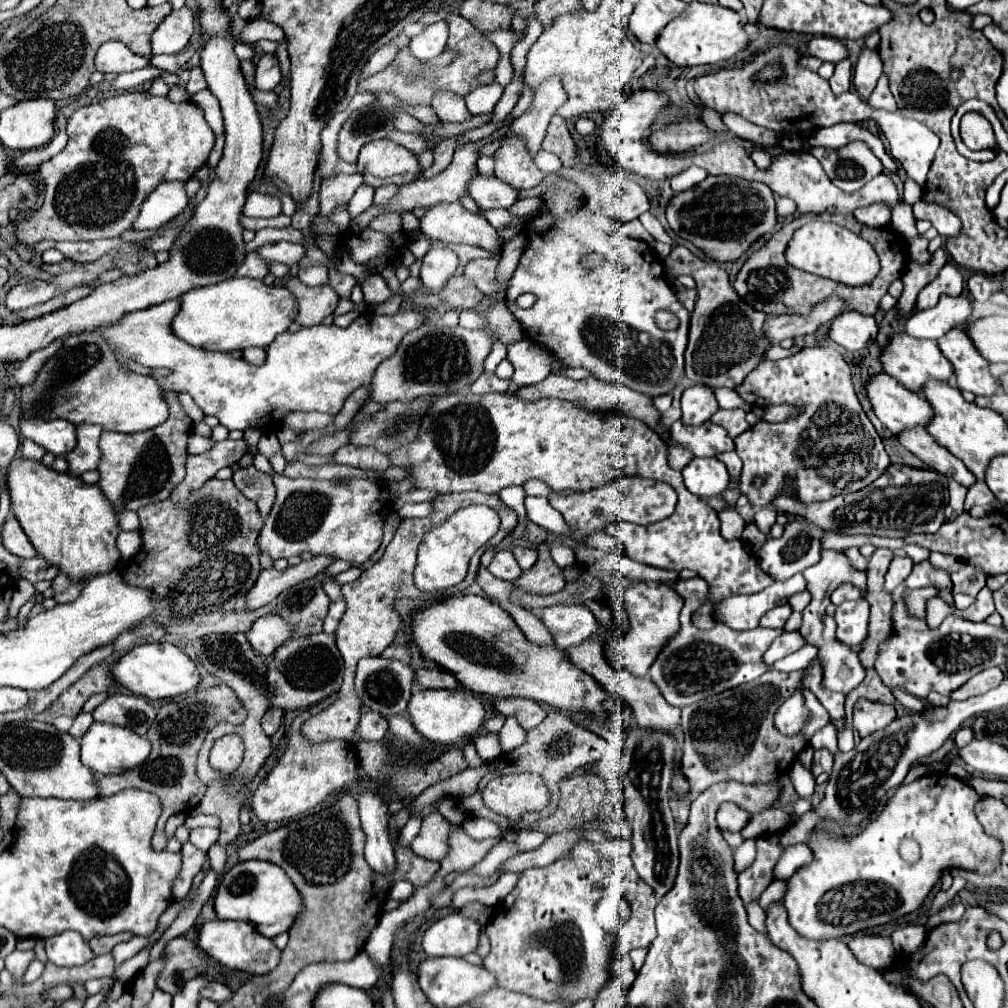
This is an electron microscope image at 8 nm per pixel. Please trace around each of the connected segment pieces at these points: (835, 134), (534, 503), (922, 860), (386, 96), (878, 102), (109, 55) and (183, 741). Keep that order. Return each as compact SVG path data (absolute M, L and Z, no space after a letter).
M840 123L834 127L826 127L826 129L816 131L808 139L810 145L824 145L824 147L842 147L842 145L852 143L852 141L864 141L872 149L872 153L882 161L886 171L890 171L890 173L898 171L894 159L884 151L882 141L876 135L872 135L868 129L864 129L856 123Z
M526 497L524 503L526 503L528 519L530 519L532 523L544 527L544 529L550 531L550 533L572 537L572 531L570 531L570 527L566 525L564 517L562 517L554 507L550 507L550 503L548 503L546 497Z
M932 773L932 775L926 775L926 777L922 777L922 779L918 779L918 781L910 783L910 785L904 785L904 783L902 783L902 785L896 789L896 793L888 799L888 803L886 803L884 811L880 813L880 817L878 817L876 821L872 821L872 823L870 823L858 837L854 837L854 839L836 841L836 839L824 835L822 831L814 831L812 841L808 843L808 847L814 851L814 861L812 861L810 865L798 869L798 871L788 879L788 891L786 891L786 895L784 895L784 907L786 907L786 911L788 911L788 921L790 921L790 925L792 925L802 937L818 939L818 941L820 941L820 939L842 937L842 935L852 935L852 933L856 933L856 931L862 931L862 929L868 929L868 927L876 927L876 925L884 925L884 923L888 923L888 921L900 919L900 917L906 915L906 913L916 911L916 909L924 903L924 899L926 899L926 895L930 893L930 889L934 887L934 883L938 881L942 869L946 869L946 867L976 869L978 873L984 873L984 875L992 873L994 867L998 865L998 857L1000 857L1000 853L1002 853L1002 847L1000 847L1000 843L998 843L994 837L990 837L990 835L984 833L982 825L978 823L978 819L976 819L976 815L974 815L974 803L980 801L980 799L982 799L982 795L978 795L978 793L976 793L970 785L966 785L964 781L960 781L960 779L956 779L956 777L950 777L948 773Z
M378 91L374 93L376 101L364 109L358 109L354 111L348 121L344 123L342 131L340 131L340 137L338 137L338 153L344 161L350 161L354 163L356 157L358 157L358 151L364 143L368 141L374 141L374 139L384 139L388 137L390 131L394 131L394 117L396 113L408 113L412 117L416 117L418 121L424 121L424 123L436 123L438 121L438 115L434 113L432 107L426 107L426 105L408 105L408 103L402 103L402 99L398 99L396 95L390 95L388 91Z
M886 75L880 77L880 81L878 81L876 89L872 91L868 103L870 103L872 107L876 107L876 109L886 109L886 111L896 111L896 109L898 109L898 107L896 107L896 101L894 101L890 89L888 89L888 77L886 77Z
M106 41L96 53L96 69L102 73L124 73L146 67L148 59L134 55L124 43Z
M224 683L208 687L208 689L198 689L192 697L188 697L180 703L176 703L176 701L164 703L154 719L150 731L146 733L148 741L152 743L152 751L150 751L146 763L122 773L122 775L96 777L100 797L110 797L110 795L114 795L122 789L130 789L130 787L156 793L162 801L162 815L158 819L156 833L152 837L152 847L156 851L164 851L166 843L168 843L168 839L164 835L166 819L170 815L192 809L206 793L206 785L196 777L196 759L198 759L202 741L204 741L208 729L220 721L240 725L240 723L244 723L244 719L246 719L246 709L236 699L234 691L230 687L226 687Z

